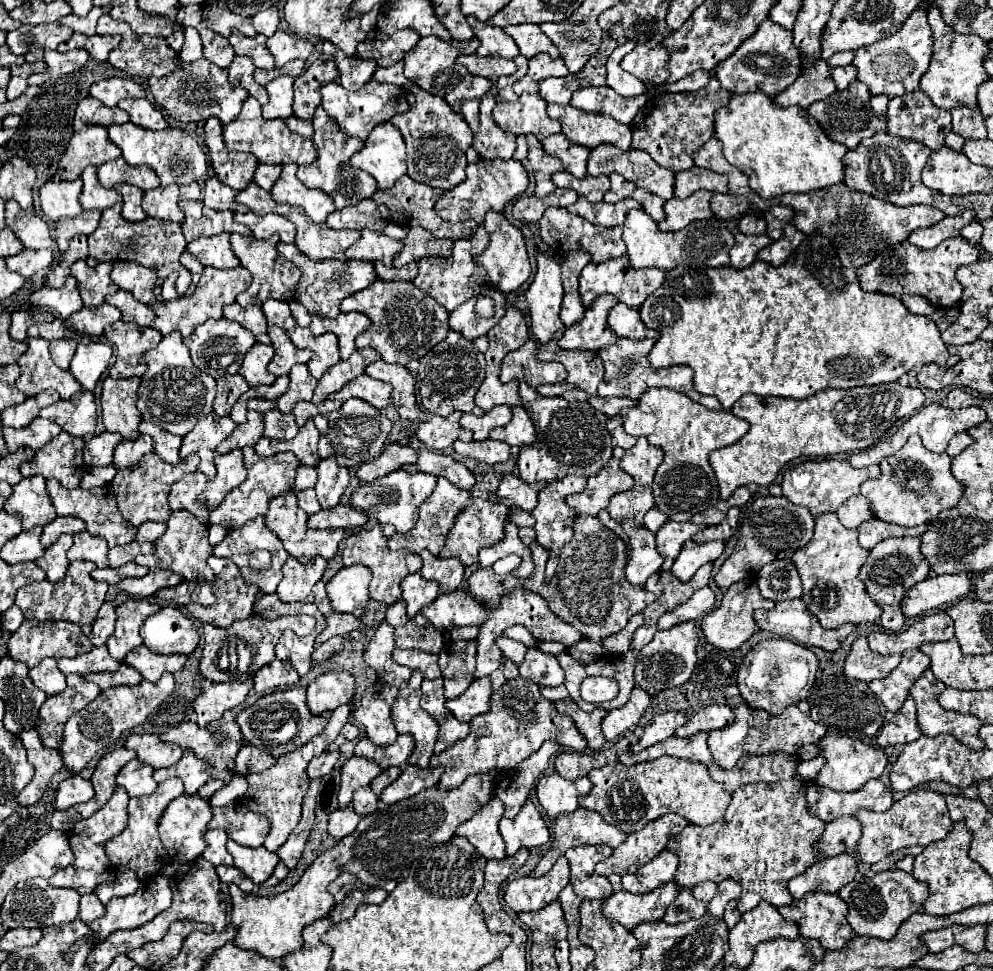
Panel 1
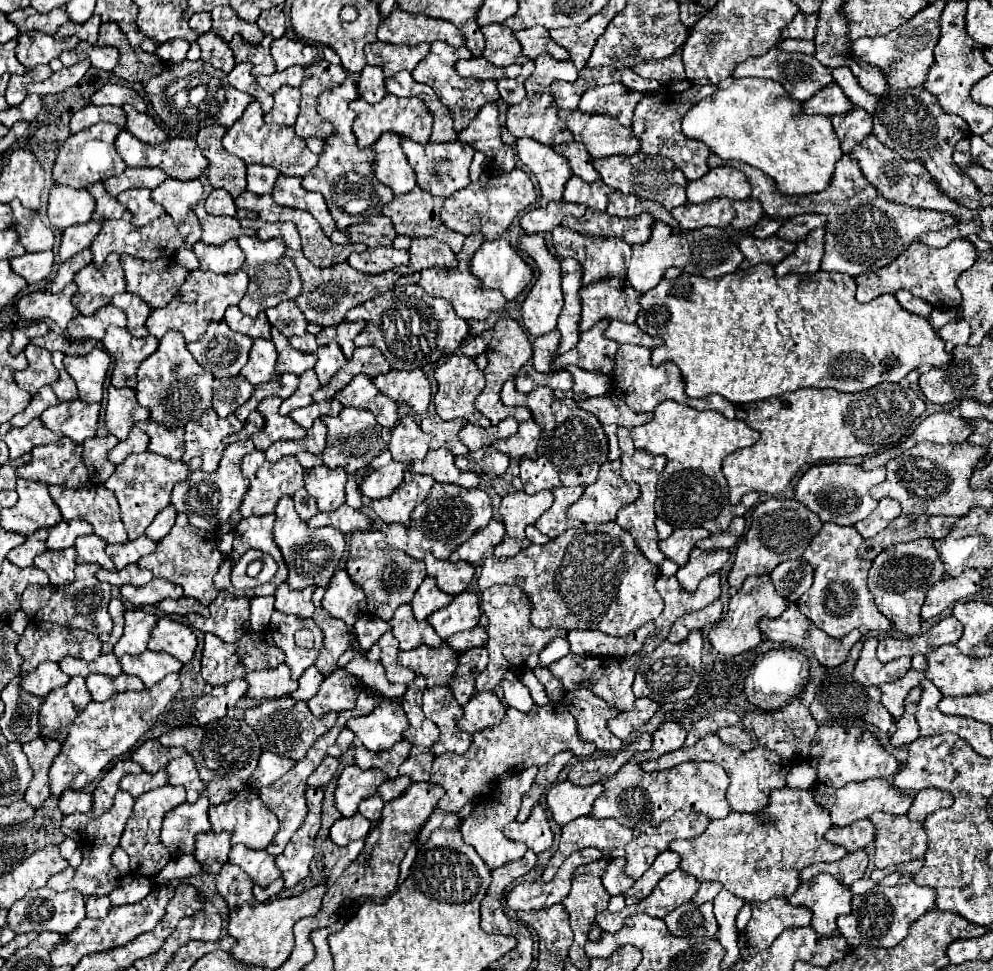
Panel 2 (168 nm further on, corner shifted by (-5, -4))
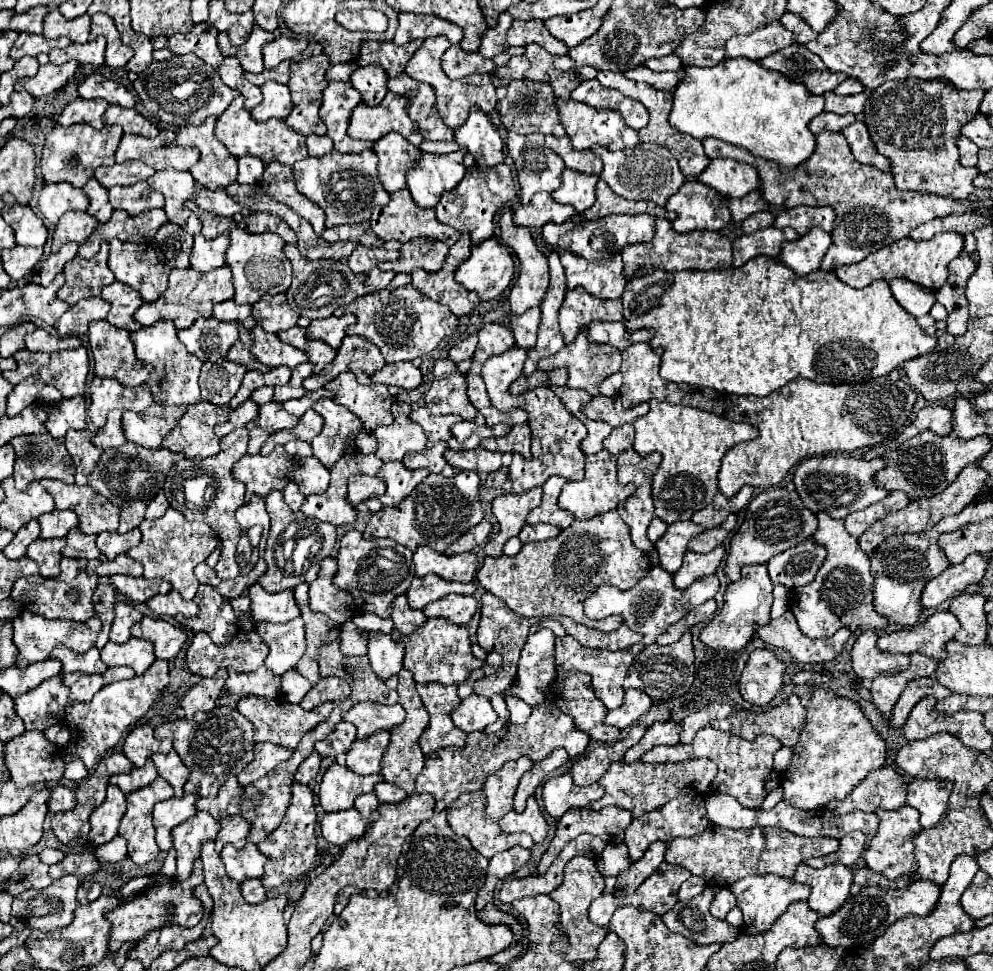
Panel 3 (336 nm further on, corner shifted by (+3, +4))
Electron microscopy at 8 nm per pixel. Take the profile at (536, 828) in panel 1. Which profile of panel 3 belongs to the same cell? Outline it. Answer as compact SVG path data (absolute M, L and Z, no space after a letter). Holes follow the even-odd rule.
M534 797L528 799L528 805L522 813L510 811L498 823L500 823L502 831L506 831L506 833L518 833L518 831L530 833L534 843L542 843L548 835L548 823L546 823L546 819L544 819Z

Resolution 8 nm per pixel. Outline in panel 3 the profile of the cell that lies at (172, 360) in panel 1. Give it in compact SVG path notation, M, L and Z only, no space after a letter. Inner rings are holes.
M158 321L150 327L142 327L140 331L134 331L130 335L136 355L144 363L154 365L154 373L146 381L150 387L154 401L160 405L194 405L200 401L200 387L198 387L198 375L202 361L186 351L186 347L180 343L176 335L176 327L172 321Z

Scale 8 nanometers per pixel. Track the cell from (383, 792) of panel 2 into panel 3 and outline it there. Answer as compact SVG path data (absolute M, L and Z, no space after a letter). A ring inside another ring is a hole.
M386 781L378 783L378 785L374 787L374 793L376 793L376 797L380 799L380 803L400 803L400 801L404 801L404 799L408 797L406 791L402 791L402 789L396 787L396 785L390 785L390 783L386 783Z

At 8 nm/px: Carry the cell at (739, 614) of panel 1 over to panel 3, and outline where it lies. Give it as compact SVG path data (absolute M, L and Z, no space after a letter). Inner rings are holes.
M764 565L742 567L742 577L730 583L724 591L724 605L720 613L702 629L700 639L704 645L726 651L740 651L754 635L754 625L766 625L770 621L772 607L772 581Z

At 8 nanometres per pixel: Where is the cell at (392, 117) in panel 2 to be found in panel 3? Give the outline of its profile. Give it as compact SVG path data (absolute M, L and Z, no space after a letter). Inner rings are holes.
M388 93L384 97L384 101L376 107L358 103L358 107L352 113L350 127L348 127L348 135L352 139L378 141L382 135L386 135L390 131L404 135L414 145L422 143L418 125L406 113L406 97Z

